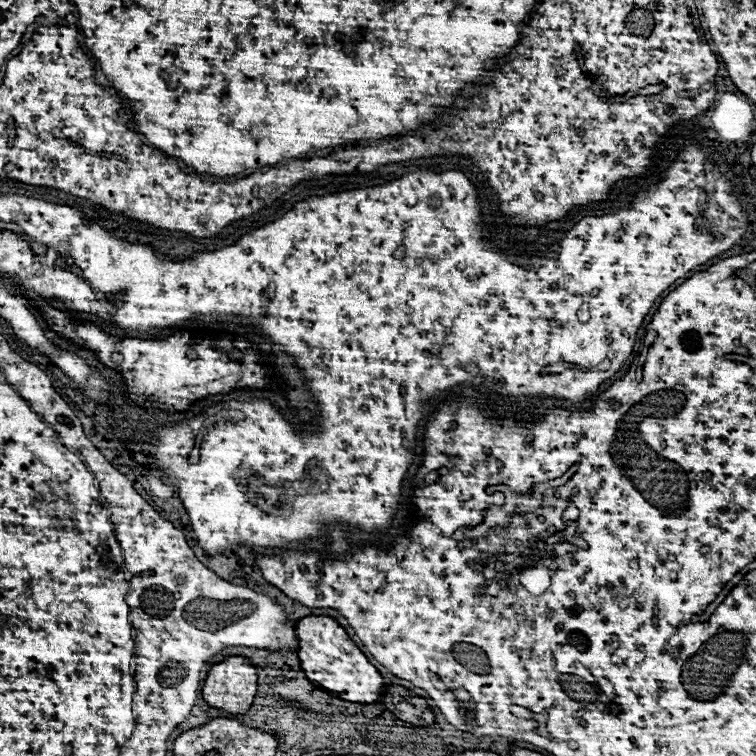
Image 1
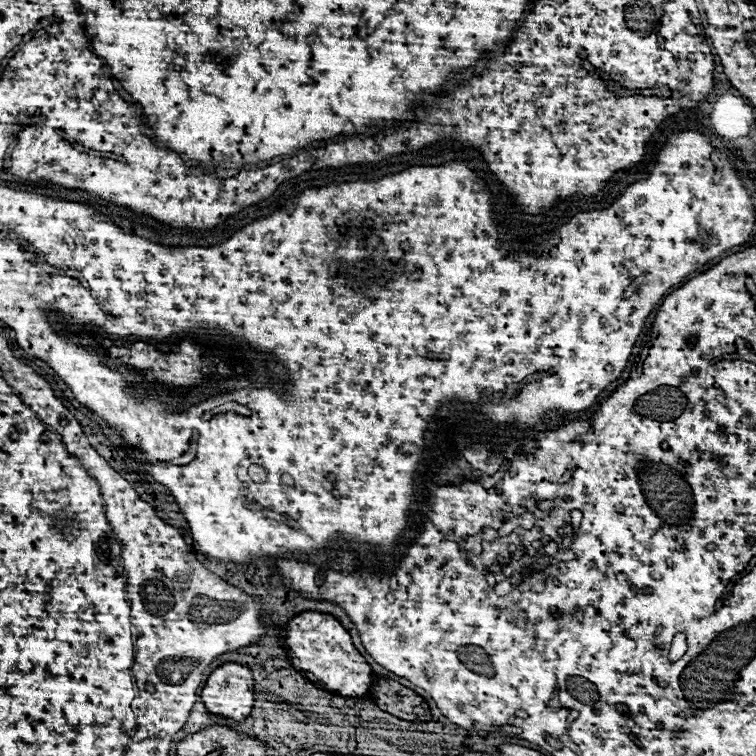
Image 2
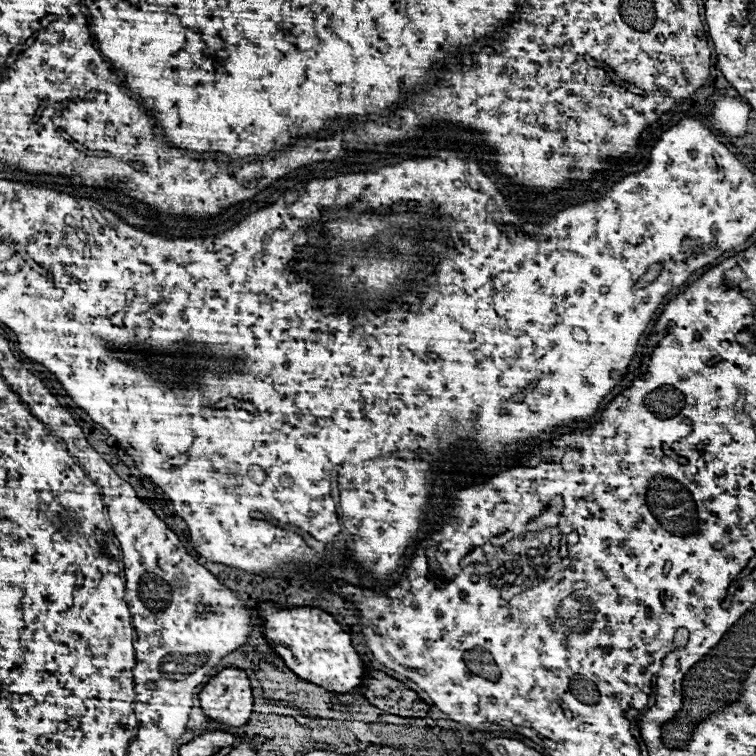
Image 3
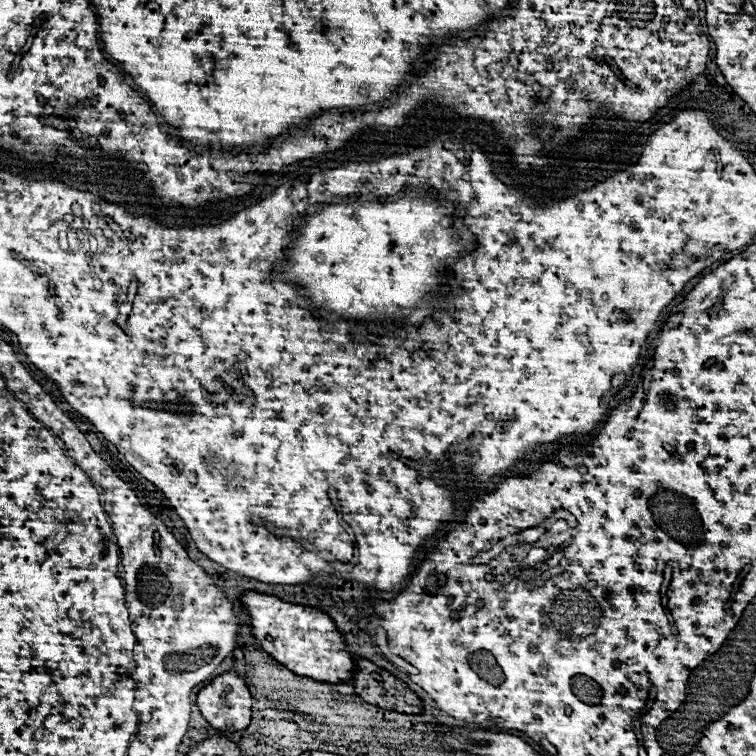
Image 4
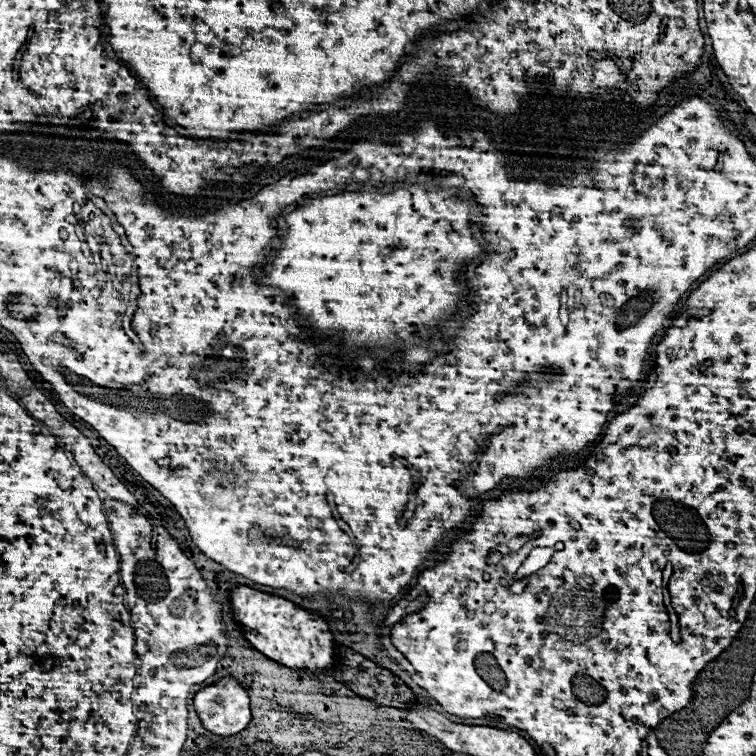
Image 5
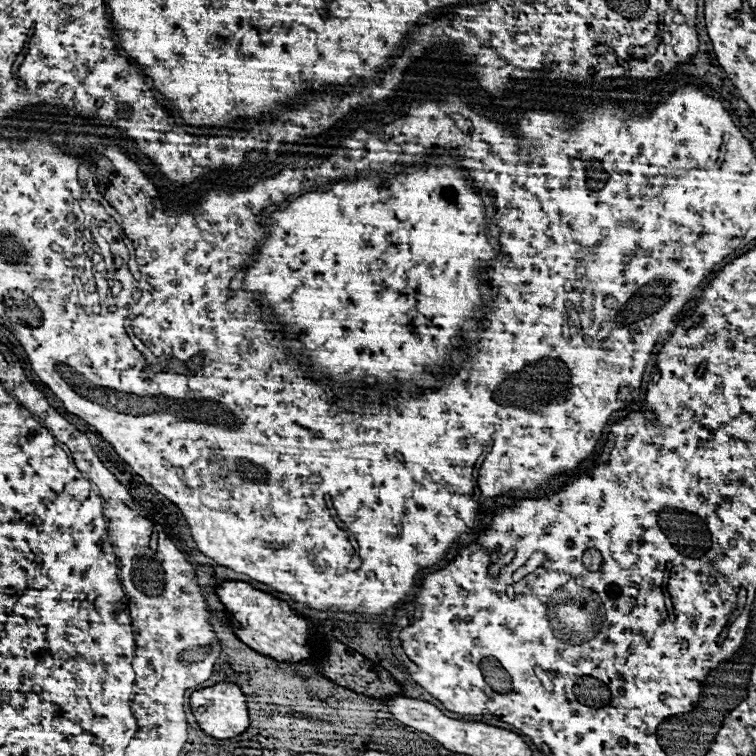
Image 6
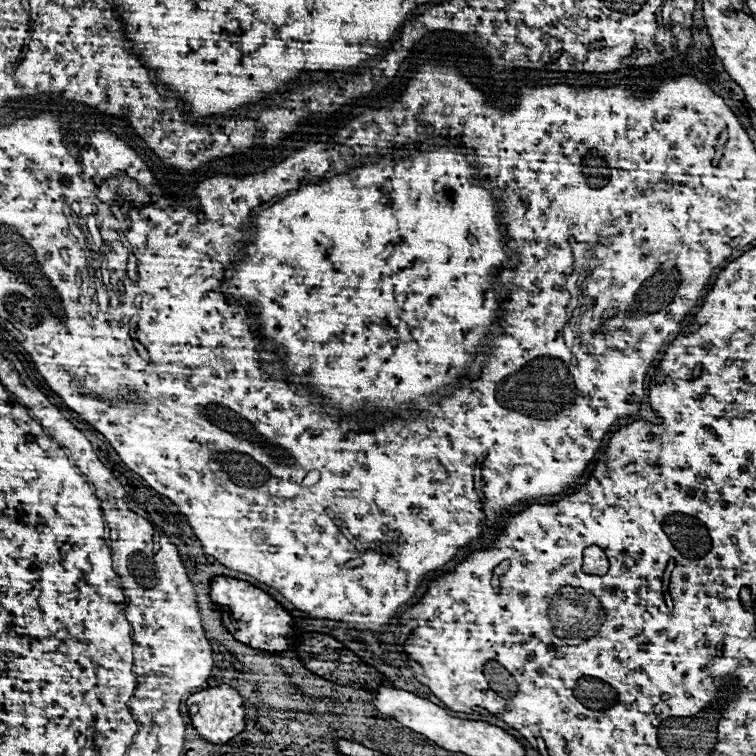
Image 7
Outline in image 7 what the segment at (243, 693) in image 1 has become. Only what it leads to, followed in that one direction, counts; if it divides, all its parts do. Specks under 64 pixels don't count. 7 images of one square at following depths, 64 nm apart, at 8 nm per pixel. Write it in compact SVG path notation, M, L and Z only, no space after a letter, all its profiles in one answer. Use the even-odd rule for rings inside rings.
M218 686L218 688L208 688L192 694L186 700L190 722L196 728L196 732L210 744L226 744L234 736L238 736L244 730L244 708L242 708L242 698L240 694L230 688L230 686Z

